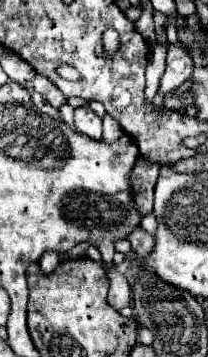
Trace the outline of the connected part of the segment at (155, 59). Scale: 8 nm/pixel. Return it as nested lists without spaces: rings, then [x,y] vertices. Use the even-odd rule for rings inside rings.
[[[158,43],[150,45],[150,63],[148,63],[148,71],[146,71],[148,103],[152,103],[158,87],[160,87],[160,79],[164,75],[164,65],[166,65],[166,53],[168,53],[168,47],[162,47]]]

